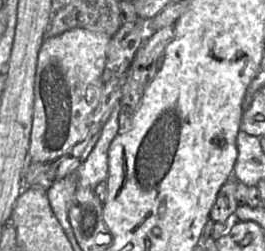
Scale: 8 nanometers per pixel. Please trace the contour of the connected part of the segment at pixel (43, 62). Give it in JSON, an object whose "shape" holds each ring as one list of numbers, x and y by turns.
{"shape":[[74,28,58,36,46,38,38,55,34,85,32,129,29,162,48,163,69,152,86,137,90,119,98,106,104,84,101,80,111,37,84,28]]}

